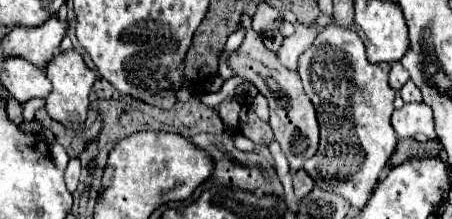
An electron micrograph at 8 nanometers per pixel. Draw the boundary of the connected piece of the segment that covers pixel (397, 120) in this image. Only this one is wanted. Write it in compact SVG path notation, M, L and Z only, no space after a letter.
M408 103L402 109L394 111L392 113L392 127L400 139L414 137L416 133L424 133L430 139L436 137L432 109L426 107L426 103Z

